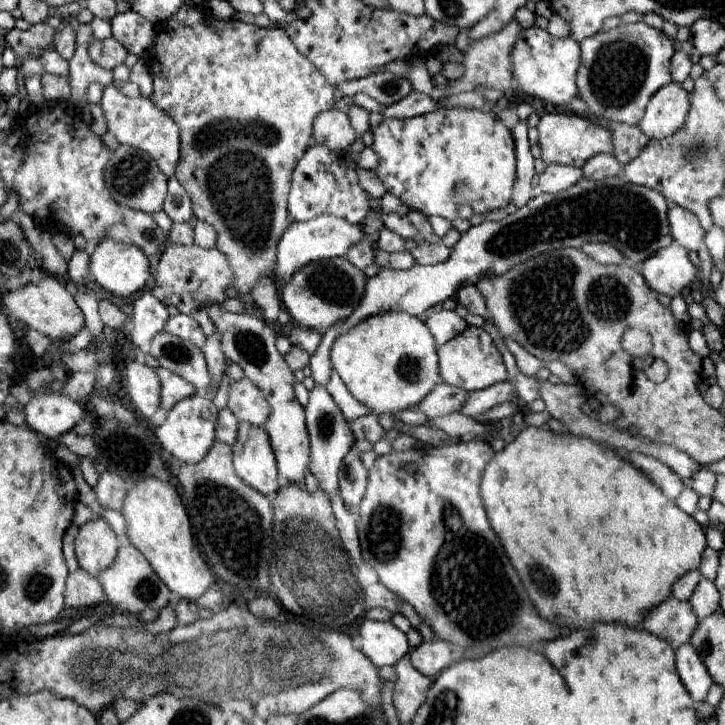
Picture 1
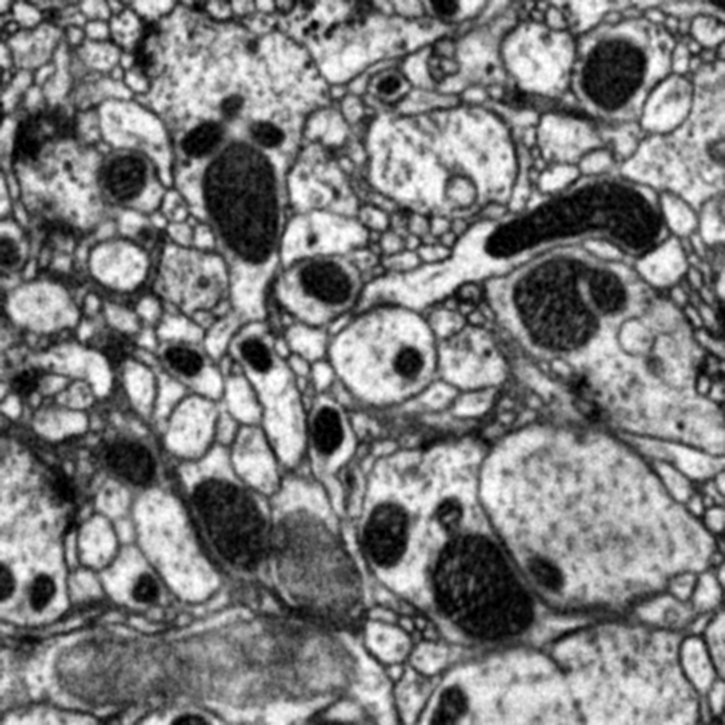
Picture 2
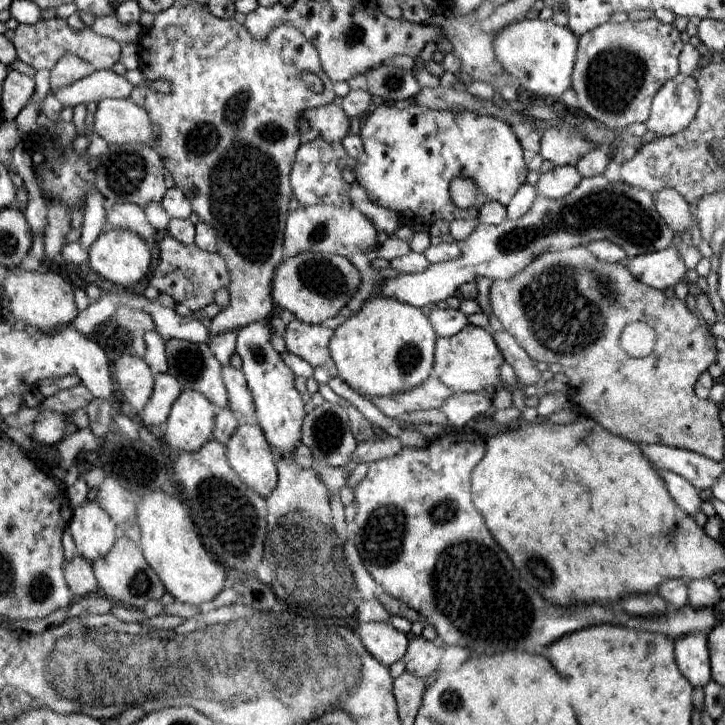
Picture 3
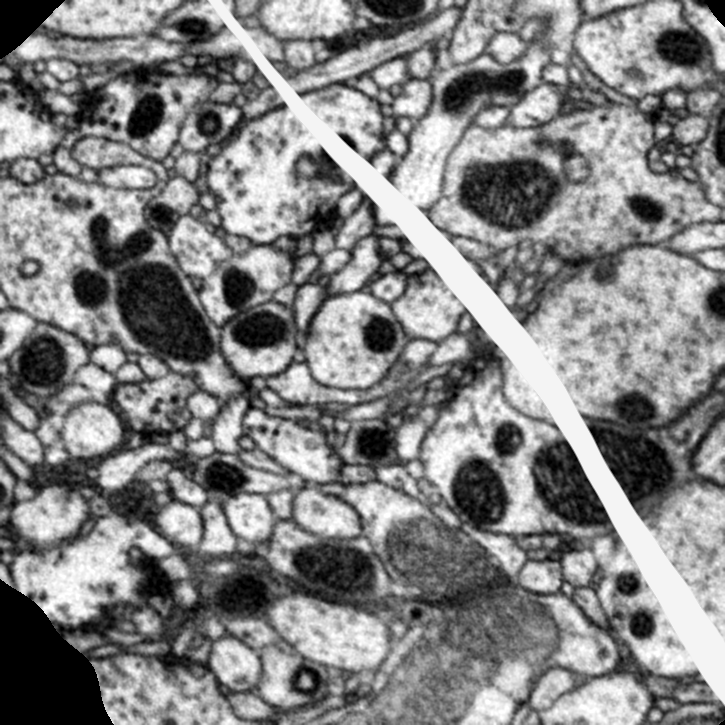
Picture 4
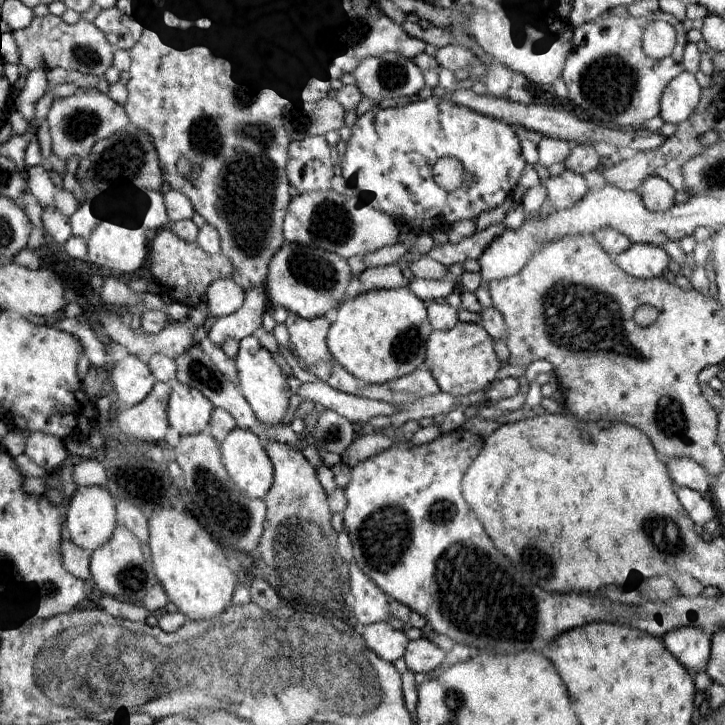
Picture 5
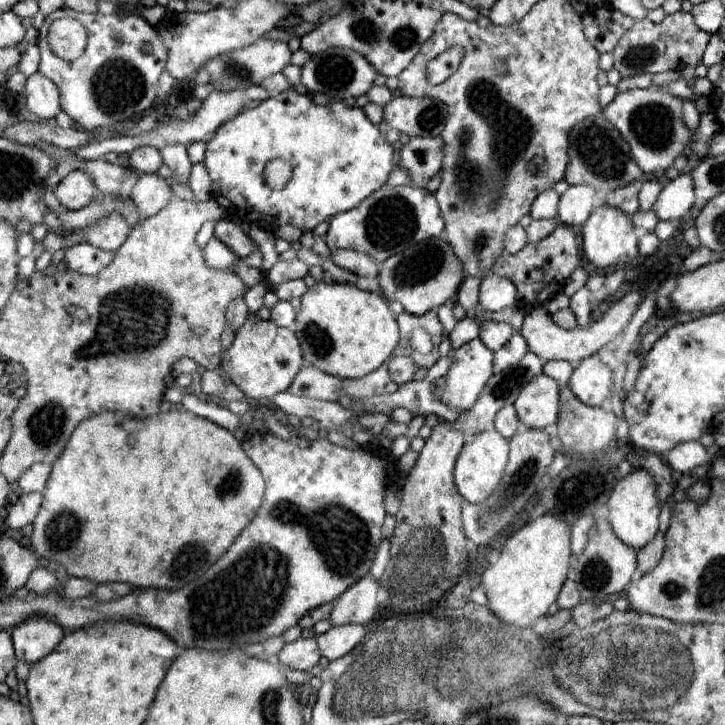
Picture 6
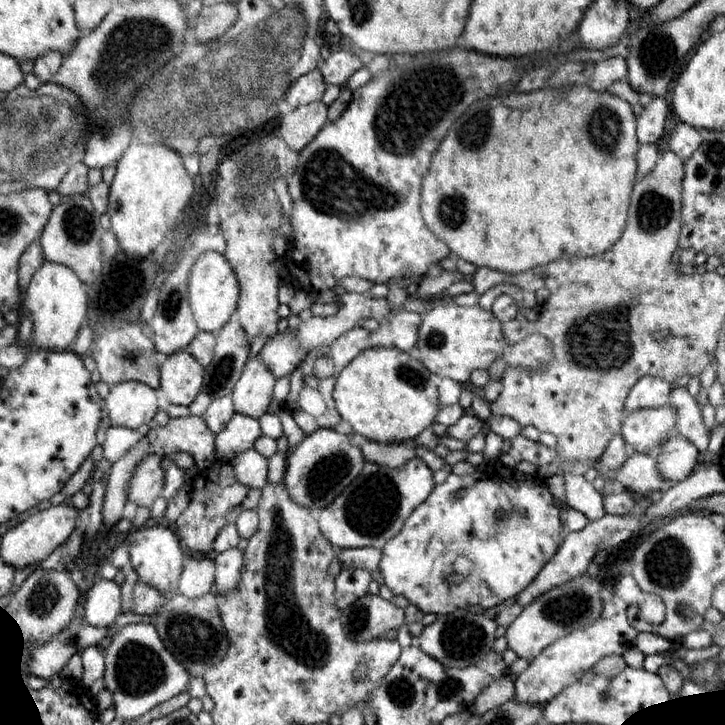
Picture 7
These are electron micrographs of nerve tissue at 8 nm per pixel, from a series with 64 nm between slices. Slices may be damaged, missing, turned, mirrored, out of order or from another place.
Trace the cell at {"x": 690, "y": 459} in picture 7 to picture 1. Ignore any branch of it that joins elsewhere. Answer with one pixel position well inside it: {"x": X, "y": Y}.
{"x": 687, "y": 232}

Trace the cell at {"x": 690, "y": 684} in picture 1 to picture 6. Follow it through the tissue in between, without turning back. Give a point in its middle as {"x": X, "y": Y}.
{"x": 33, "y": 640}

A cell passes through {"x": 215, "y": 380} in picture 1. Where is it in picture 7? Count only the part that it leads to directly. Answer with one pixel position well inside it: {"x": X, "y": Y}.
{"x": 290, "y": 663}

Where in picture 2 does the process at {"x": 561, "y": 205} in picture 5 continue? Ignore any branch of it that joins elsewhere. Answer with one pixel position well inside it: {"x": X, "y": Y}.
{"x": 555, "y": 177}

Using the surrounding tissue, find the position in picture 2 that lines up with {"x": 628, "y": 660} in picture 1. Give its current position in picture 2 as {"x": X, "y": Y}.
{"x": 631, "y": 657}

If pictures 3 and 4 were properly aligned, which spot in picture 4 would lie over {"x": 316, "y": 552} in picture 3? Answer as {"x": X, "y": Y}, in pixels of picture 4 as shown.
{"x": 435, "y": 545}

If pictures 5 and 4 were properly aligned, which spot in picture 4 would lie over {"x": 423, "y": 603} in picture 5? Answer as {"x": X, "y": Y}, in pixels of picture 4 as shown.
{"x": 549, "y": 522}

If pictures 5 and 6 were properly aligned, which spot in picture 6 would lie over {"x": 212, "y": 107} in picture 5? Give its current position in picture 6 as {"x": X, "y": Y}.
{"x": 512, "y": 107}

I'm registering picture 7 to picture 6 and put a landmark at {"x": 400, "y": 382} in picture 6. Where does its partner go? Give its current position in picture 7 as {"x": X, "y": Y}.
{"x": 319, "y": 354}

